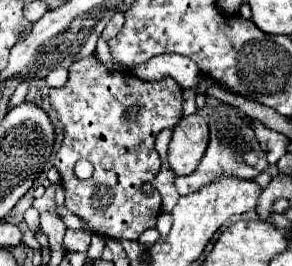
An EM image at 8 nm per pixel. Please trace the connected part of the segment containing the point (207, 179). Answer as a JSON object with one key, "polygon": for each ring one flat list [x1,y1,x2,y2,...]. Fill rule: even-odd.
{"polygon":[[217,105,217,107,213,107,213,111,209,115,209,147,207,147,201,163,197,165,197,169,191,175,177,177,175,187,177,187,179,195,189,195,193,191,199,191,205,185,211,185,221,175,239,177,239,179,255,179,259,173,267,171,267,167,269,167,269,163,267,163,267,159,263,159,263,151,251,131,251,127,247,127,245,119,233,107]]}

